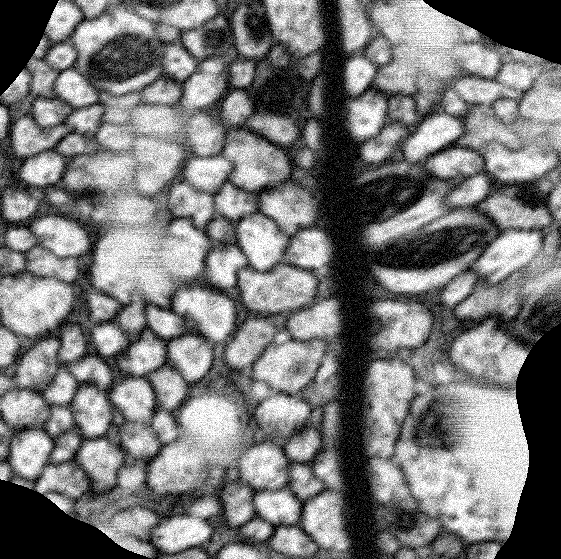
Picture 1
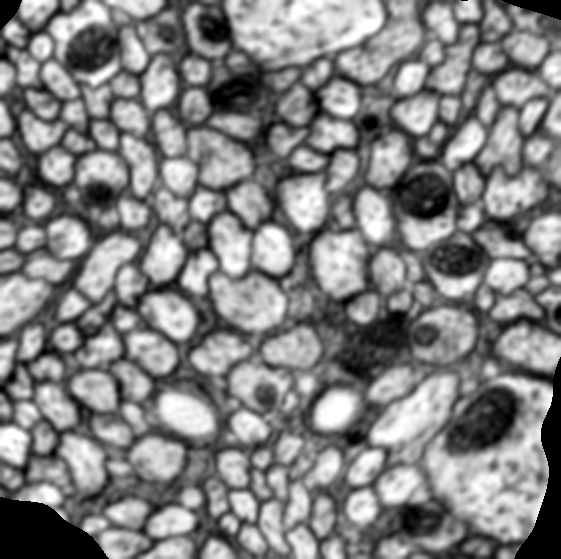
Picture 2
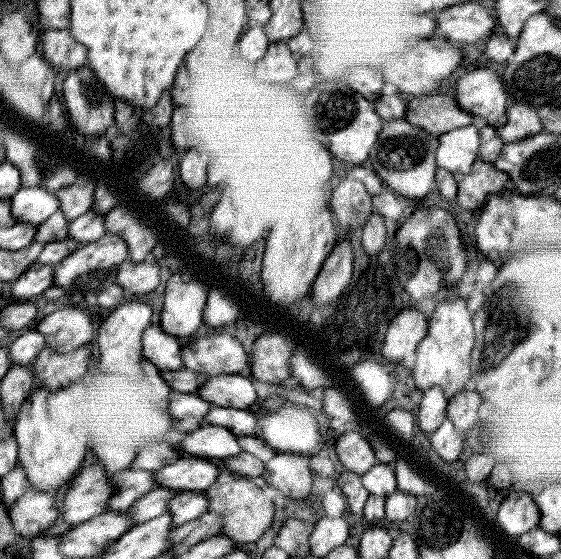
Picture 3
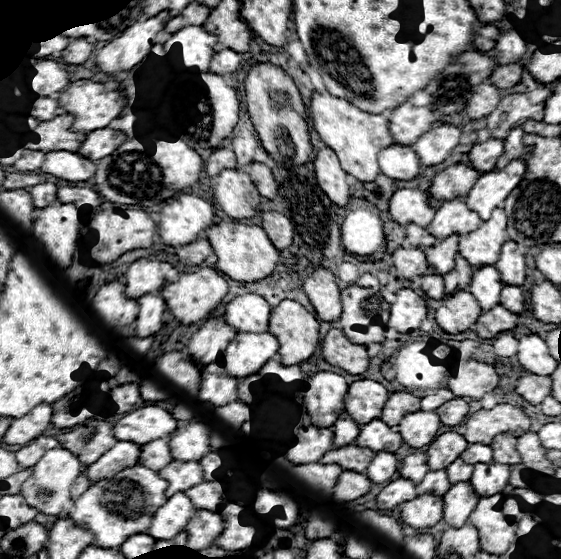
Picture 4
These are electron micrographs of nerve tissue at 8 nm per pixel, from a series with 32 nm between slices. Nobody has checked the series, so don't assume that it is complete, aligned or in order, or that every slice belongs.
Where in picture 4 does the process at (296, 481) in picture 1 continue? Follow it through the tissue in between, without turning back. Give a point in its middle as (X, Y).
(460, 277)

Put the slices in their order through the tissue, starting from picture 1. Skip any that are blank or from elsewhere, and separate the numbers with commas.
1, 2, 4, 3

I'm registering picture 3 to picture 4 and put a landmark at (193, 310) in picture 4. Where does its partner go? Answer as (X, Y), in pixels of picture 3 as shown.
(226, 212)

